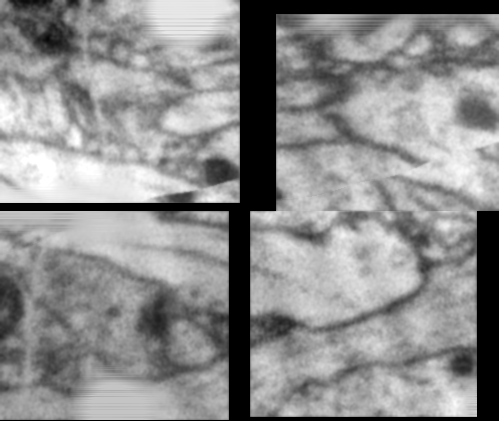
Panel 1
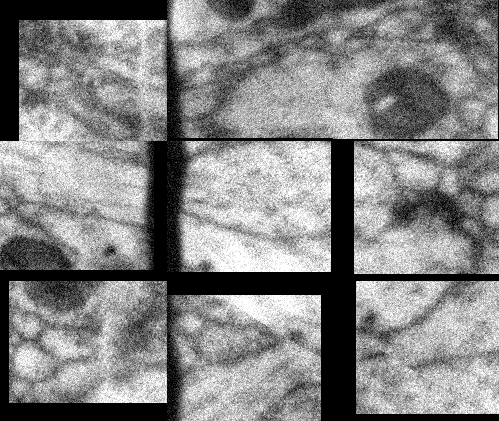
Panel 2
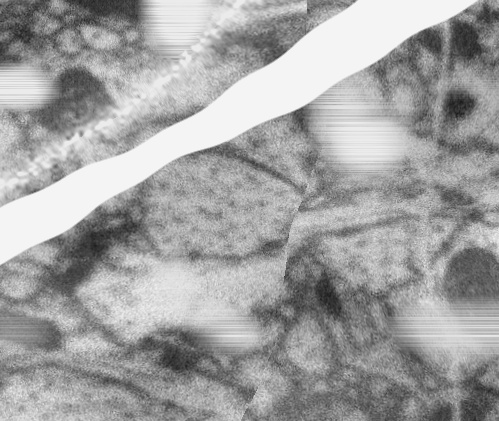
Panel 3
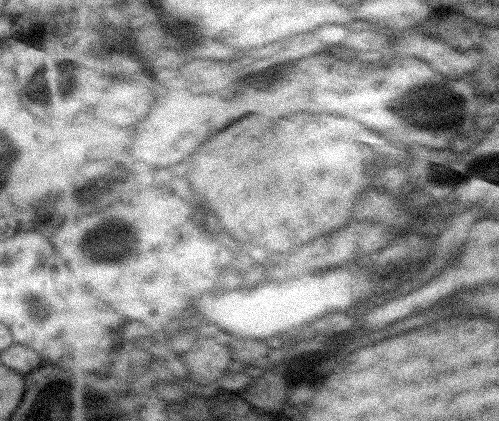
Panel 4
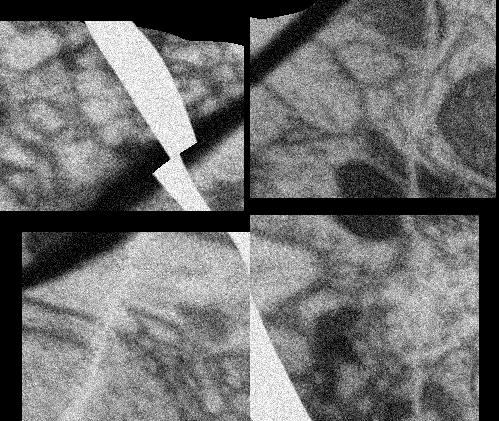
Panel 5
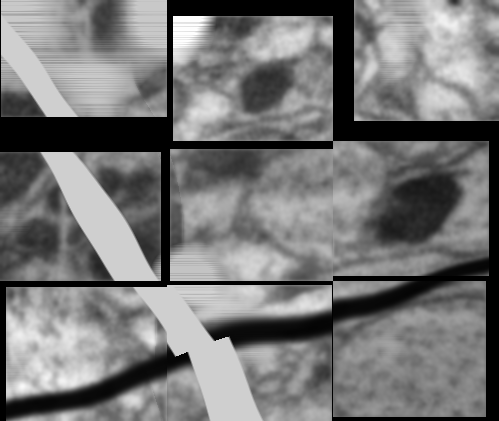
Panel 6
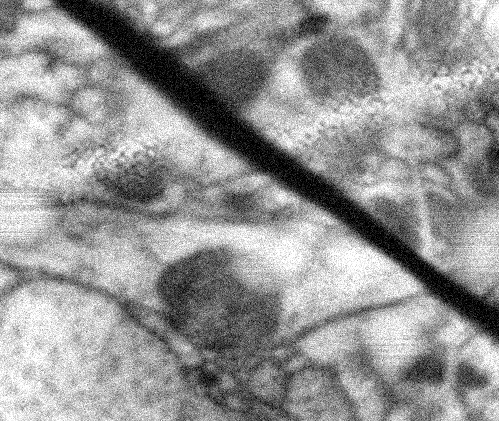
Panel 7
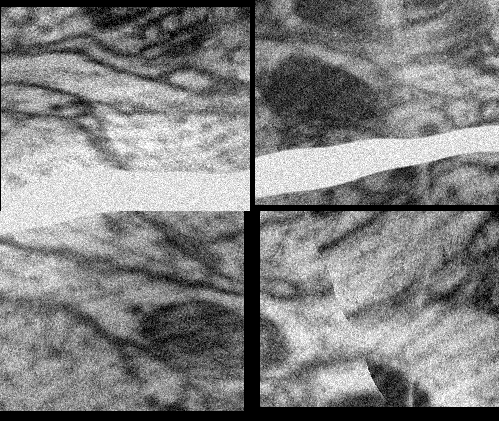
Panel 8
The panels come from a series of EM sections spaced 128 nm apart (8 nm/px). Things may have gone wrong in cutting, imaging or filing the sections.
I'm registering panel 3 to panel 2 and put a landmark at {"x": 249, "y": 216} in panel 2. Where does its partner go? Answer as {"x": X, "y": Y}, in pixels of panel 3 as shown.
{"x": 251, "y": 236}

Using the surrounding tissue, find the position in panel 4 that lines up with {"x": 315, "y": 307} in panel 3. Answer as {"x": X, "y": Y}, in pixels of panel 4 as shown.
{"x": 197, "y": 324}

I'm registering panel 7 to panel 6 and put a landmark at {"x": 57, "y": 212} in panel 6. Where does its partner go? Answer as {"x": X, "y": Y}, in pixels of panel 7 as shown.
{"x": 432, "y": 222}

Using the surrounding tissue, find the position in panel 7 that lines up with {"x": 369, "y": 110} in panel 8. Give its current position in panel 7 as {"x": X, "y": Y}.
{"x": 373, "y": 185}

